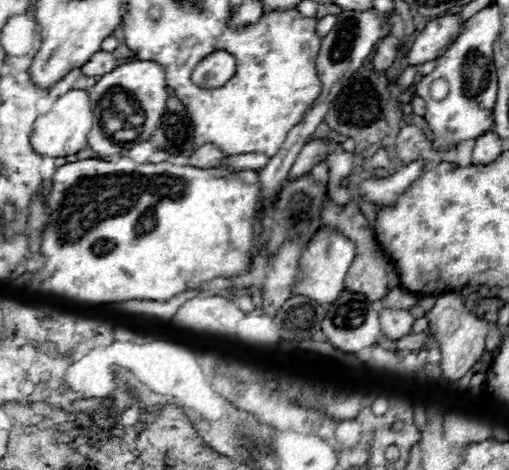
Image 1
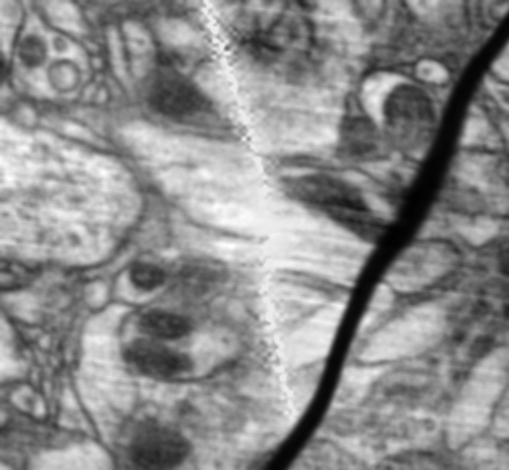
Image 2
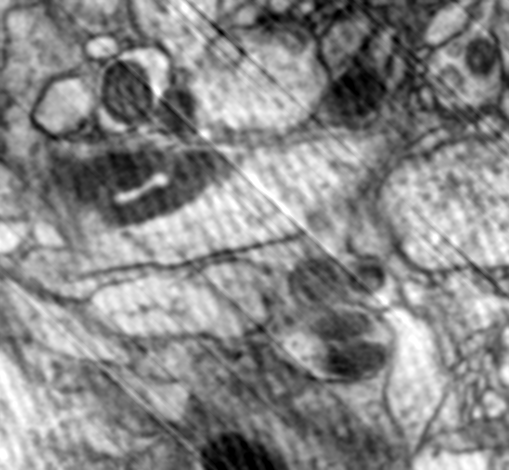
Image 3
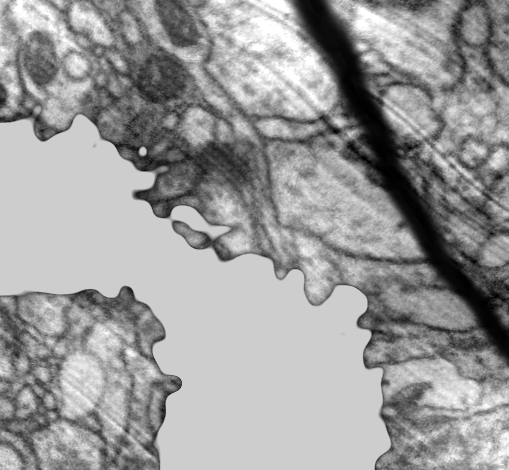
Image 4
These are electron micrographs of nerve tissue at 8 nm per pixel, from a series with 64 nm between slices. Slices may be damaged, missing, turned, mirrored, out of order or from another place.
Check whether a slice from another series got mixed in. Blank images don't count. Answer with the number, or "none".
none

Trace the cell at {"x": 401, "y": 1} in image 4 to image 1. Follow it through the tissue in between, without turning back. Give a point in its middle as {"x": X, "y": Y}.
{"x": 79, "y": 7}

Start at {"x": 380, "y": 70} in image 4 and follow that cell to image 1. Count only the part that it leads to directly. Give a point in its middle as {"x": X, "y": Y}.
{"x": 102, "y": 62}

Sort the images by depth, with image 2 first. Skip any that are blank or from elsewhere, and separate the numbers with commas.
2, 3, 1, 4

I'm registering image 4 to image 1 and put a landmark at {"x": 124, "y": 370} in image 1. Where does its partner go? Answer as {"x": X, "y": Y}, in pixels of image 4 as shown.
{"x": 413, "y": 387}

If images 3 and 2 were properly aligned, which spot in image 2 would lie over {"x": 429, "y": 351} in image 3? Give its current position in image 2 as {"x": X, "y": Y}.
{"x": 88, "y": 347}

